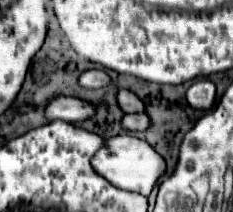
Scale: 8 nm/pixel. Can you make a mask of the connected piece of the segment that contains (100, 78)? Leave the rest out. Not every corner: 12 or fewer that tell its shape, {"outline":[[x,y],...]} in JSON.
{"outline":[[104,70],[80,74],[82,88],[96,90],[108,86],[110,76]]}

